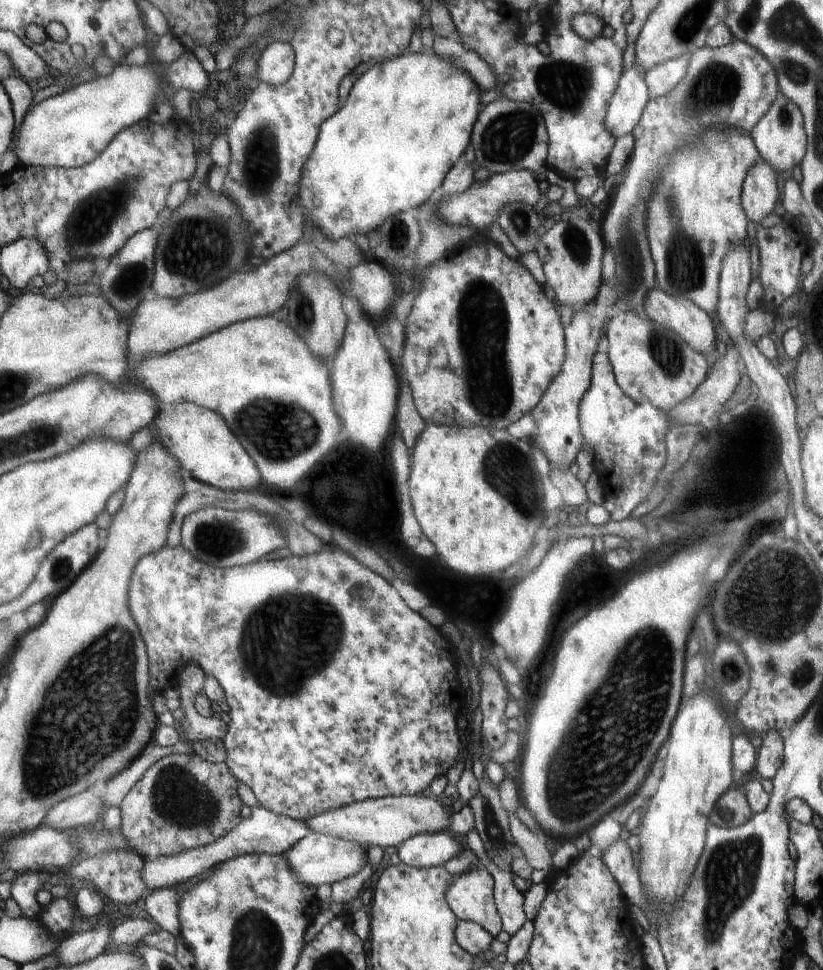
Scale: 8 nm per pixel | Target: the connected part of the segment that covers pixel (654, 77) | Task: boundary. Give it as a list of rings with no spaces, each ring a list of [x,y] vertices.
[[[689,57],[668,59],[645,72],[644,80],[652,99],[666,96],[684,78]]]

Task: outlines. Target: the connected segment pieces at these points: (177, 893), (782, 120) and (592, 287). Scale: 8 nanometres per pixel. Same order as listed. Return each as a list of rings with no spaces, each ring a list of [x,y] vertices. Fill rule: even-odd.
[[[193,881],[186,882],[185,886],[156,889],[146,900],[146,909],[151,917],[168,930],[175,937],[180,938],[180,901],[187,895],[188,886]]]
[[[779,92],[773,106],[751,132],[751,139],[759,149],[759,155],[778,173],[792,175],[792,170],[800,166],[807,152],[807,134],[804,134],[803,113],[795,101]]]
[[[574,213],[568,220],[555,222],[552,228],[547,228],[545,234],[535,246],[546,277],[546,284],[555,290],[558,304],[572,306],[574,312],[597,299],[602,284],[600,260],[604,254],[604,243],[601,234],[594,232],[590,220],[581,220]]]

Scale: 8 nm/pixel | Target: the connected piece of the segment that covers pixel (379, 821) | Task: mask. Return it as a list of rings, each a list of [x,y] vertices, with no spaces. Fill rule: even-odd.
[[[420,793],[420,796],[391,796],[352,803],[308,819],[306,825],[314,833],[385,849],[388,846],[398,847],[414,835],[450,831],[450,812],[436,797],[426,797]]]

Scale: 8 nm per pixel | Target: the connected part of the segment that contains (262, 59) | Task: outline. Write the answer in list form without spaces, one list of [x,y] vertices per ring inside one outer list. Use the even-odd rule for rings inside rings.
[[[274,40],[266,45],[257,62],[258,81],[284,84],[295,70],[295,49],[288,41]]]

